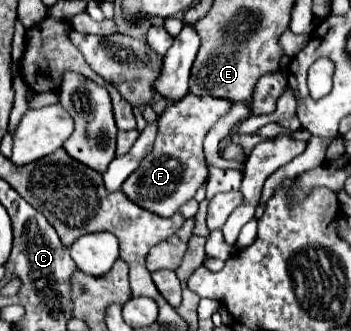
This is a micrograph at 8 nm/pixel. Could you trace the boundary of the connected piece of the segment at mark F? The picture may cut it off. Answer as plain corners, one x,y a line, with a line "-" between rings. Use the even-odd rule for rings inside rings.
188,93
180,101
166,107
158,121
158,135
152,153
140,163
140,167
124,181
122,191
140,207
160,215
170,217
178,207
192,199
198,187
208,179
208,167
202,151
202,141
214,123
232,109
230,99
218,99
212,95

